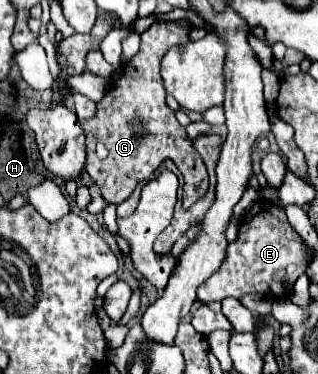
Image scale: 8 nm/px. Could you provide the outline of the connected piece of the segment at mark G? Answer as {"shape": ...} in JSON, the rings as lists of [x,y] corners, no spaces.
{"shape":[[[156,21],[140,37],[142,45],[138,55],[124,67],[124,75],[112,81],[98,103],[96,117],[82,123],[86,133],[86,171],[102,191],[104,201],[126,201],[140,181],[154,175],[158,163],[172,159],[184,178],[183,207],[190,209],[206,195],[208,173],[184,127],[166,105],[166,91],[160,77],[160,59],[164,53],[188,41],[188,21]]]}

